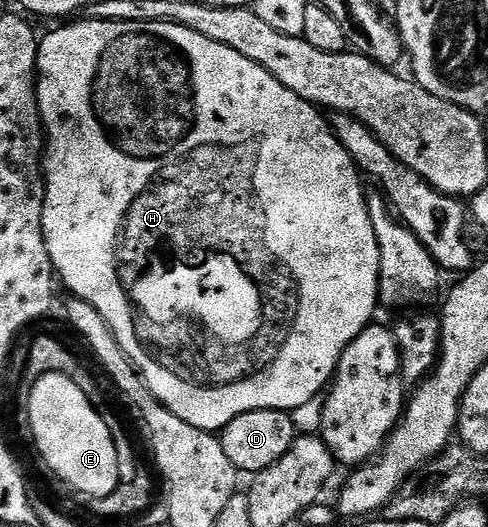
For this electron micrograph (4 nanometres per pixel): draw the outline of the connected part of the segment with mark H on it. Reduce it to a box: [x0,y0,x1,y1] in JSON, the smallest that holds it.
[35,20,379,432]

